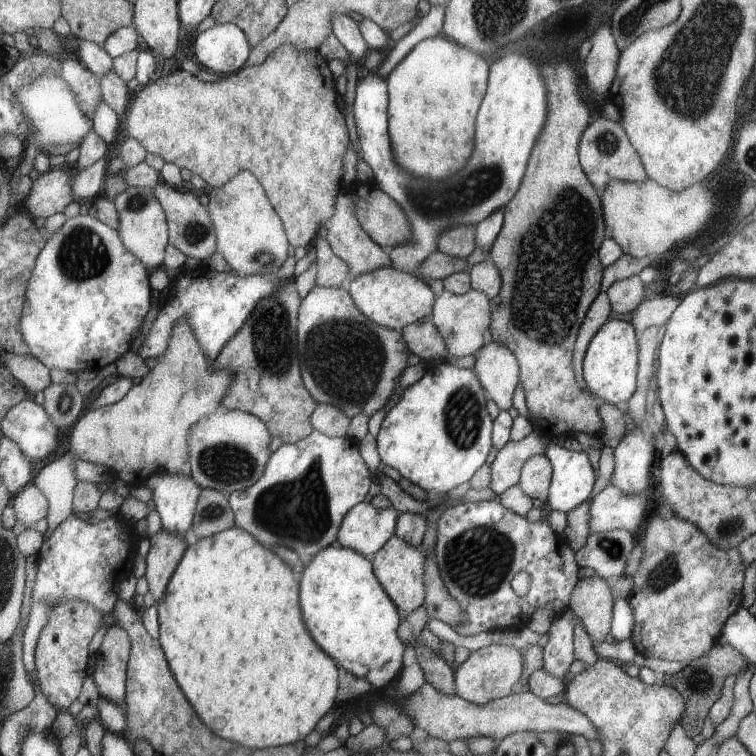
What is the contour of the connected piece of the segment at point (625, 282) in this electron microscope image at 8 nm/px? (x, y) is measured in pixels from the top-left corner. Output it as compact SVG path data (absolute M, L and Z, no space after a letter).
M632 275L628 278L617 280L607 290L611 310L618 314L631 313L642 302L644 297L645 284L638 275Z

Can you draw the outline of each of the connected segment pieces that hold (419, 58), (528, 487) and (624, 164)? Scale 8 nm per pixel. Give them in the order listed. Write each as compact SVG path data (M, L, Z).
M428 37L386 79L390 89L389 135L401 168L421 179L447 179L463 169L473 155L477 112L489 82L486 58L448 38Z
M534 455L523 464L519 485L531 499L539 498L544 504L549 499L548 486L553 478L552 461L544 455Z
M597 115L594 122L589 124L581 136L580 161L582 168L585 169L589 179L596 188L599 188L599 191L604 190L606 184L614 179L644 182L649 178L645 171L644 162L641 160L641 155L633 147L625 127L622 126L620 121L612 122L602 115Z

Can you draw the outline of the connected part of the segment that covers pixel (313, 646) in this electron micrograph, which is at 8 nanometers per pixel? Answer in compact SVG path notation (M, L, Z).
M234 525L216 535L197 540L188 544L174 574L161 594L156 606L159 610L158 640L165 651L169 667L177 679L182 692L196 709L198 716L208 728L217 736L230 742L234 741L243 747L251 749L265 749L282 745L289 745L304 741L315 729L317 722L334 706L334 698L338 694L338 670L336 662L329 653L316 644L312 633L304 624L300 603L300 579L285 560L252 536L246 529Z

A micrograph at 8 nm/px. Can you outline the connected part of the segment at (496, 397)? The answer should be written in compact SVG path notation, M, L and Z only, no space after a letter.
M492 341L477 351L474 371L478 373L481 384L489 393L490 400L494 400L501 411L508 411L512 406L513 392L519 383L520 367L514 353L503 344Z

